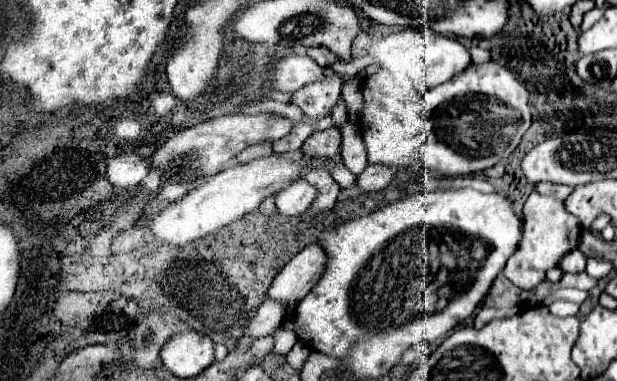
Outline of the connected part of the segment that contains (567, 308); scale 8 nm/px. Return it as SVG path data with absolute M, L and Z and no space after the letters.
M559 299L559 301L553 301L553 303L549 305L549 311L551 311L553 315L567 317L567 315L577 315L577 311L579 311L579 305L577 305L577 303L569 303L569 301L563 301L563 299Z

